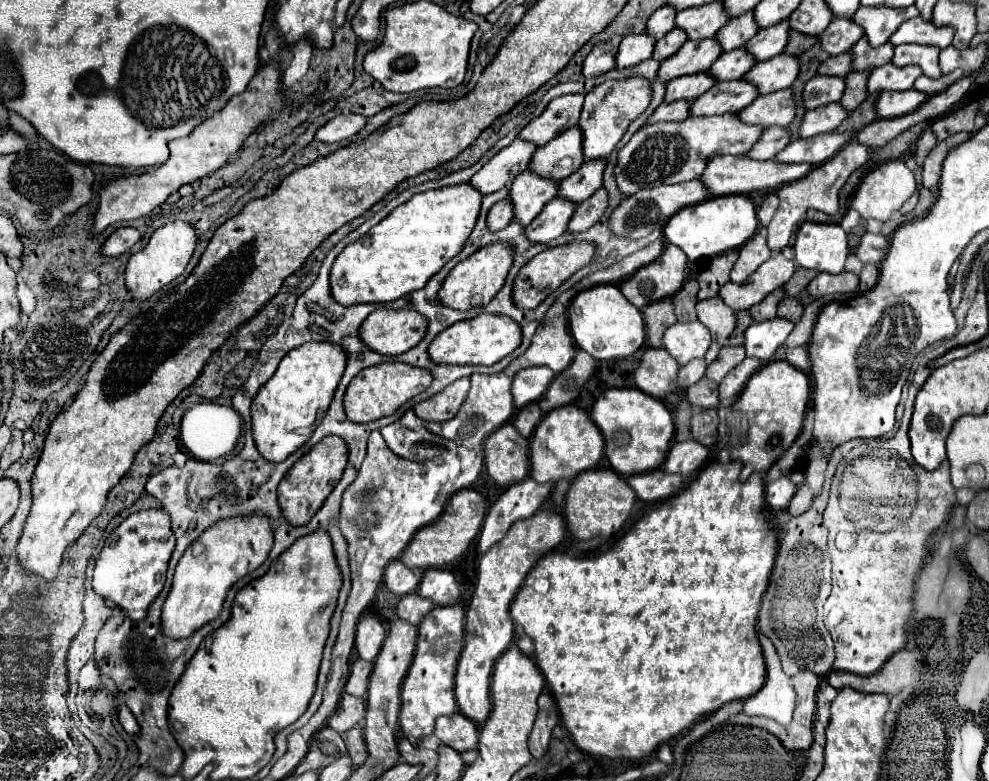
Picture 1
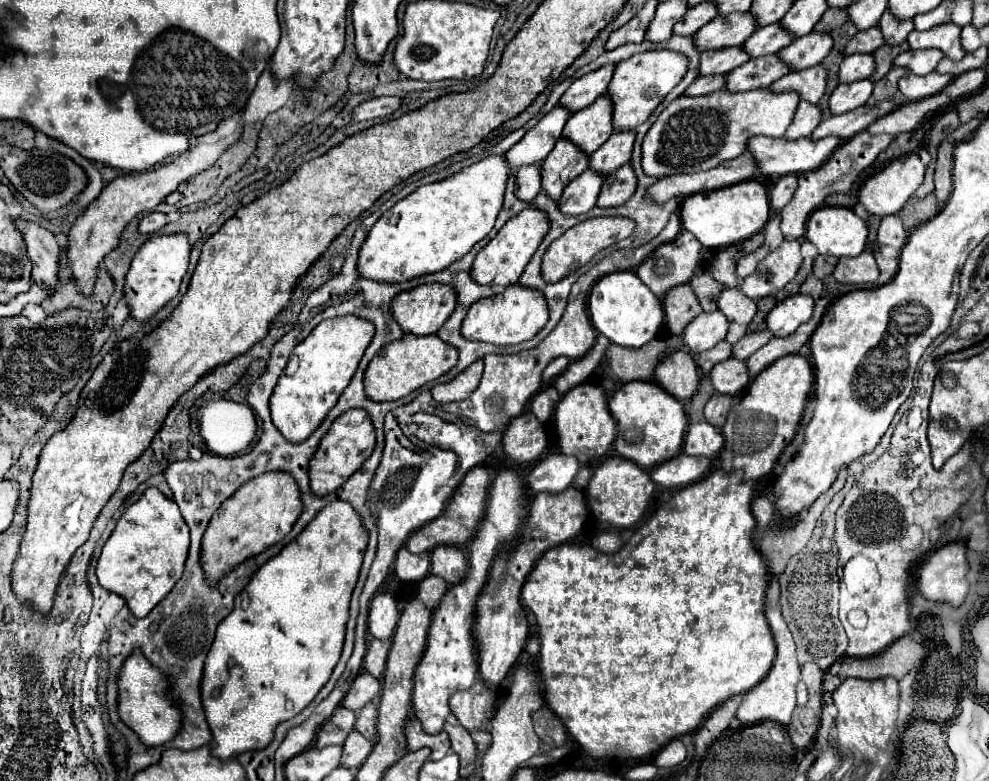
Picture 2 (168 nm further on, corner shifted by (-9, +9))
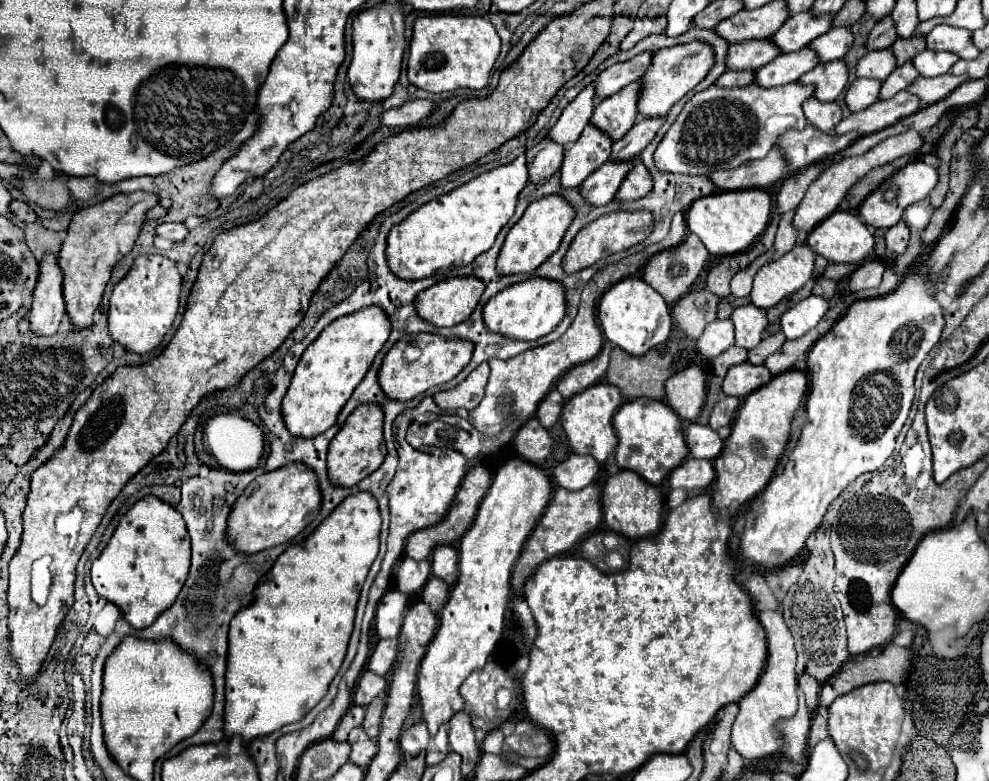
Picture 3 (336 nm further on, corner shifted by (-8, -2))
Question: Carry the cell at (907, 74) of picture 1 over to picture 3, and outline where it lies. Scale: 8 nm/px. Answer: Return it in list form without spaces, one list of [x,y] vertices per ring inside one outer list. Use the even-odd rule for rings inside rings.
[[[924,50],[920,54],[916,54],[916,58],[912,60],[916,70],[922,76],[942,76],[948,74],[950,68],[960,60],[958,54],[950,54],[950,52],[934,52],[934,50]]]

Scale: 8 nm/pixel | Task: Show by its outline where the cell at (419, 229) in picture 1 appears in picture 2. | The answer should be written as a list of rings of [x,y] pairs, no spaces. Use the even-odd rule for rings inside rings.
[[[491,155],[471,167],[461,169],[459,173],[443,181],[423,185],[411,195],[407,195],[403,201],[395,203],[371,227],[371,231],[365,237],[365,243],[359,249],[359,259],[357,259],[359,277],[379,281],[379,283],[403,283],[429,273],[437,273],[449,267],[453,261],[461,259],[465,253],[471,251],[475,243],[485,239],[493,229],[497,213],[501,211],[503,205],[507,177],[509,177],[509,169],[505,163],[505,155]]]

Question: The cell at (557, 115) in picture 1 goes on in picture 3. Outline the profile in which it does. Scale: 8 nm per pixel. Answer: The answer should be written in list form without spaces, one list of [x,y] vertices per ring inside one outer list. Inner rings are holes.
[[[642,52],[642,54],[634,56],[632,60],[626,60],[626,62],[620,62],[620,64],[614,64],[614,66],[602,70],[596,78],[596,96],[598,98],[612,96],[618,90],[622,90],[624,86],[628,86],[630,82],[640,80],[642,74],[652,64],[652,56],[654,56],[654,52]]]

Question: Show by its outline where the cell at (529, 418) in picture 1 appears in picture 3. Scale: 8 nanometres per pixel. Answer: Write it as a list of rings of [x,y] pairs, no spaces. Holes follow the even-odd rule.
[[[550,390],[550,394],[540,402],[536,418],[540,420],[540,424],[544,428],[552,428],[556,424],[556,420],[560,418],[562,406],[564,406],[564,398],[560,396],[560,392],[558,390]]]

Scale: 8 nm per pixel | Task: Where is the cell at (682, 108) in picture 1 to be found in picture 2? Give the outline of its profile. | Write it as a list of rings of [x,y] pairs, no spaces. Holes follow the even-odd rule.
[[[697,77],[683,93],[683,97],[703,97],[703,95],[711,95],[715,91],[721,91],[725,87],[725,77]]]

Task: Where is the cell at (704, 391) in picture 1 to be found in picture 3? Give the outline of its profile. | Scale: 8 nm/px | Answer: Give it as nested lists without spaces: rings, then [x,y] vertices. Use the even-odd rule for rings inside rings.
[[[742,362],[742,364],[736,364],[728,370],[722,390],[728,396],[744,398],[750,392],[758,390],[760,386],[768,384],[770,380],[772,380],[772,374],[766,366],[754,366],[750,362]]]

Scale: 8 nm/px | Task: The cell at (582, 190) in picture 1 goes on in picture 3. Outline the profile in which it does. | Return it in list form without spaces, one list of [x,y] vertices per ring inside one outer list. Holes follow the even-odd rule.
[[[644,118],[640,122],[636,122],[636,126],[632,126],[632,130],[628,130],[628,134],[620,140],[614,142],[612,146],[612,156],[610,160],[628,160],[636,154],[640,154],[656,136],[658,128],[664,124],[666,118]]]

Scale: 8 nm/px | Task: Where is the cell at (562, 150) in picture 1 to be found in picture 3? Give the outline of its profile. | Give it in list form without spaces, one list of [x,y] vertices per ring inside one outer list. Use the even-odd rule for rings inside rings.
[[[636,80],[624,86],[620,92],[604,98],[592,116],[592,124],[608,132],[614,140],[620,140],[638,120],[638,98],[642,82]]]

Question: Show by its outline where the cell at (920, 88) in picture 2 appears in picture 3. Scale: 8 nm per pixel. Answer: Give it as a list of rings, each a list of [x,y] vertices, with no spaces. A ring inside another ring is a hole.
[[[944,74],[944,76],[936,76],[936,78],[918,76],[918,78],[914,80],[914,84],[908,86],[908,92],[920,96],[922,104],[928,106],[928,104],[934,104],[934,102],[944,100],[952,90],[956,90],[956,88],[958,88],[960,84],[964,84],[966,80],[968,80],[968,74],[962,74],[962,76]]]

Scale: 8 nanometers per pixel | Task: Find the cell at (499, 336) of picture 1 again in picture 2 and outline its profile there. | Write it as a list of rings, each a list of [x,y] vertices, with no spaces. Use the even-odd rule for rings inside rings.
[[[513,285],[513,287],[507,287],[503,293],[497,293],[489,299],[481,299],[473,303],[461,325],[461,335],[467,341],[507,347],[507,345],[517,345],[527,339],[533,339],[537,331],[545,327],[547,319],[549,319],[549,311],[545,307],[545,299],[541,299],[541,293],[529,291],[521,285]]]

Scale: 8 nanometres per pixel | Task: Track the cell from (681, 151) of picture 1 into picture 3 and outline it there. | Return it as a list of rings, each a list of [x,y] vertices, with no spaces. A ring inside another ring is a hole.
[[[800,82],[774,88],[756,84],[722,88],[712,84],[686,102],[684,110],[656,148],[656,166],[662,172],[712,174],[718,170],[718,164],[726,170],[736,168],[748,160],[764,158],[784,132],[792,128],[802,130],[808,124],[802,112],[802,104],[812,94],[814,86]]]

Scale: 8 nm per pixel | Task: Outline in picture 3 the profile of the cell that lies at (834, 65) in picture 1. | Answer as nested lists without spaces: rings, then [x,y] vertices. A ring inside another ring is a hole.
[[[892,16],[882,18],[870,32],[868,36],[868,50],[884,50],[890,48],[892,42],[896,42],[898,34],[896,34],[896,26]]]

